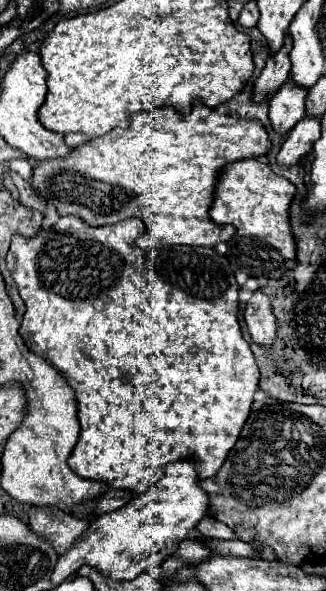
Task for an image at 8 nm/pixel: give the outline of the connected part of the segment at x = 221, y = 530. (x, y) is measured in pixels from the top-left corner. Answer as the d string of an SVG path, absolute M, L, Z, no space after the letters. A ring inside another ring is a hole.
M204 517L196 527L202 535L218 539L235 539L236 534L224 523L210 517Z

